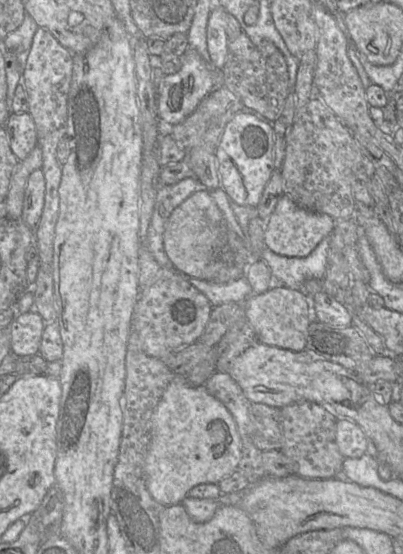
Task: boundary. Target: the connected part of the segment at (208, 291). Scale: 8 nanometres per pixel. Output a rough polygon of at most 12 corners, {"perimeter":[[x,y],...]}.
{"perimeter":[[182,276],[213,307],[256,295],[244,276],[226,283]]}

